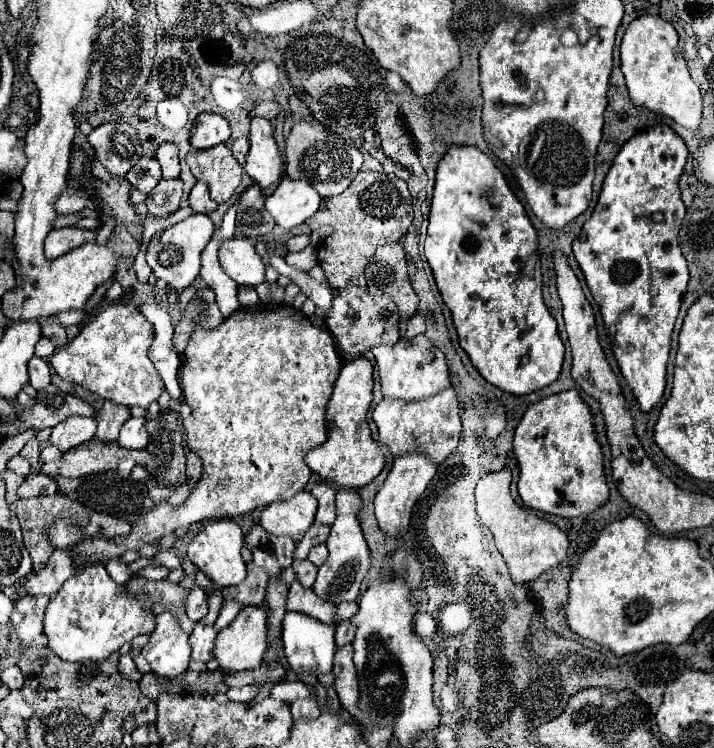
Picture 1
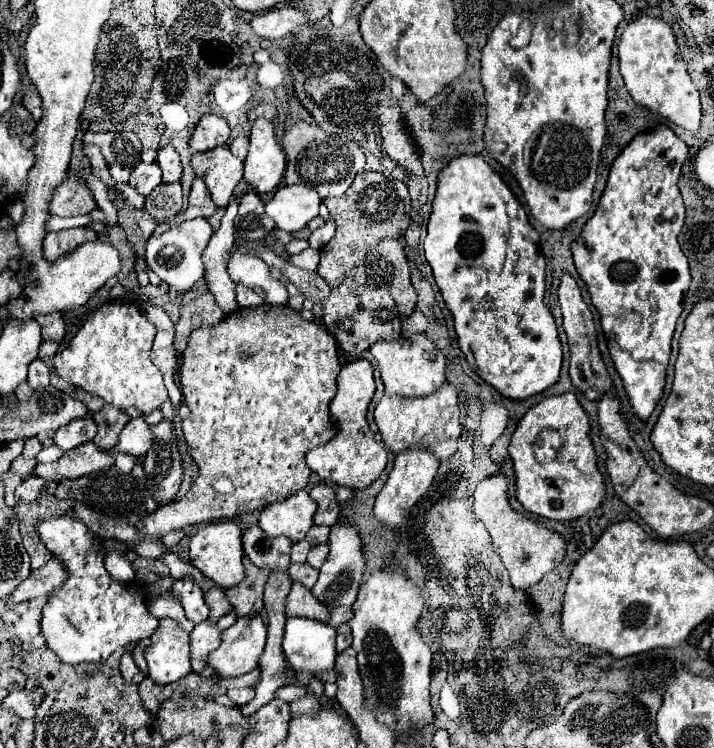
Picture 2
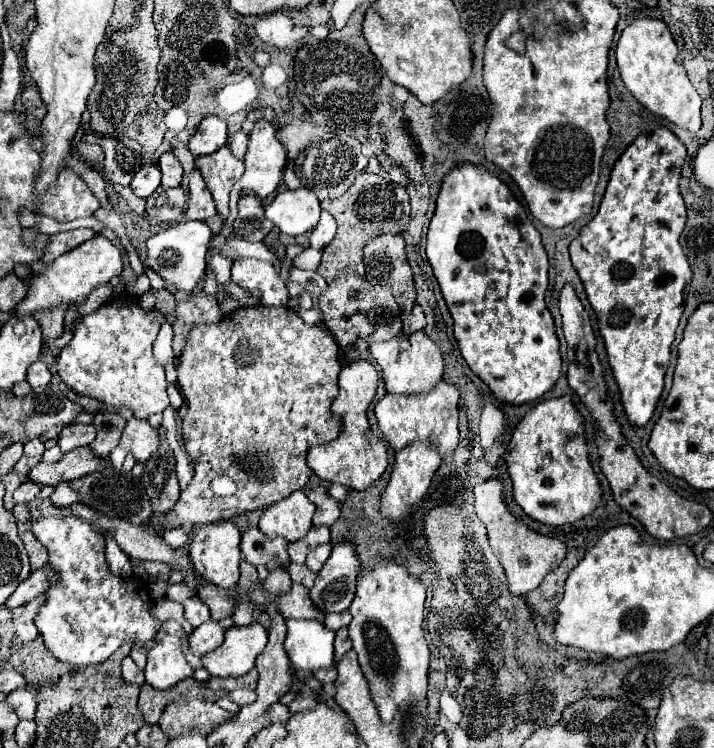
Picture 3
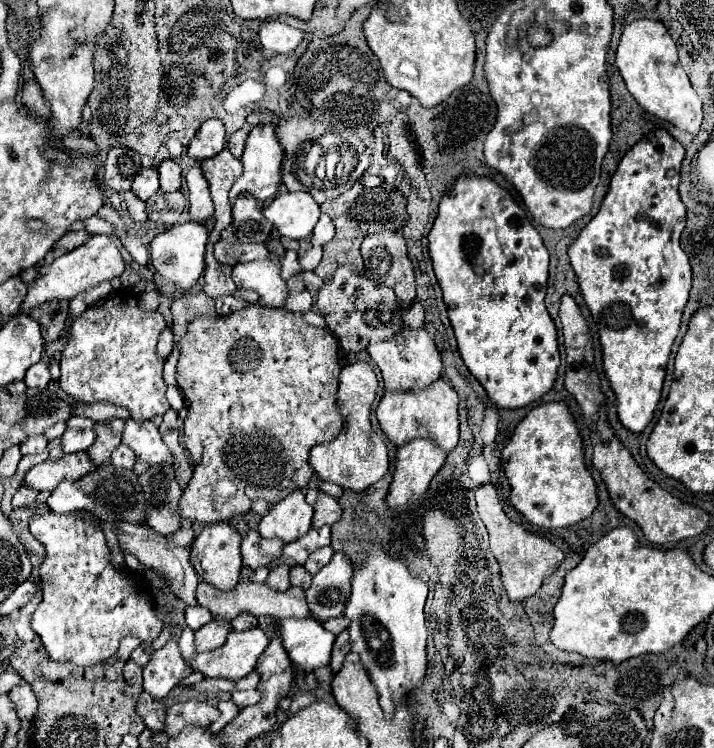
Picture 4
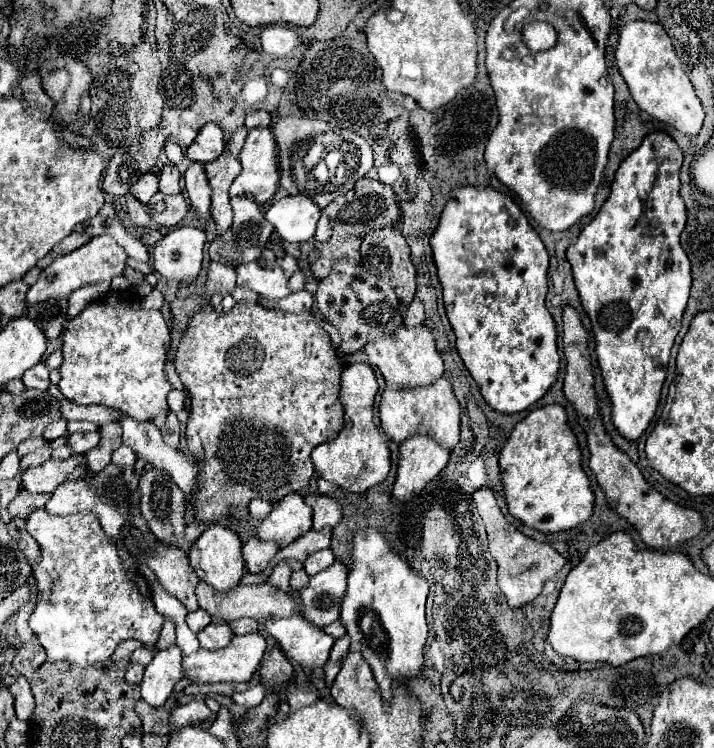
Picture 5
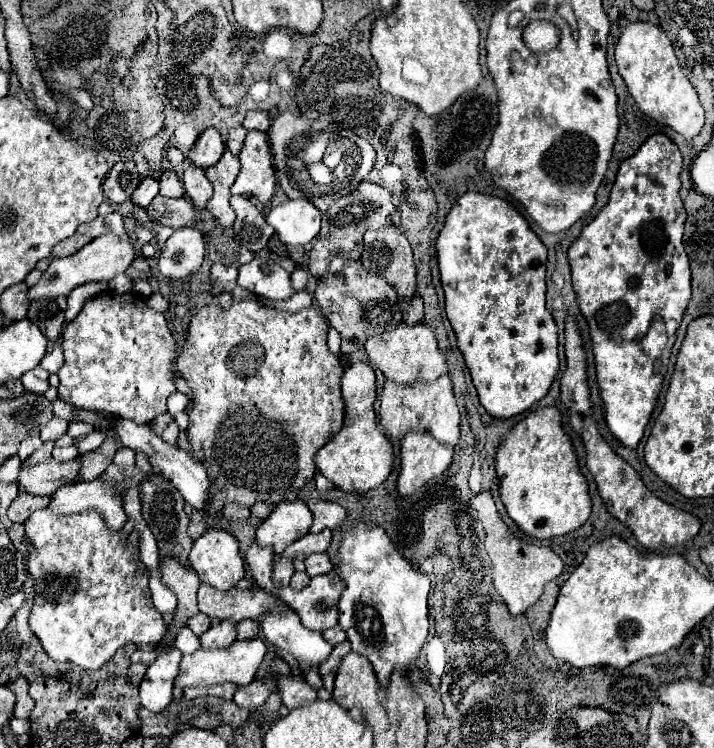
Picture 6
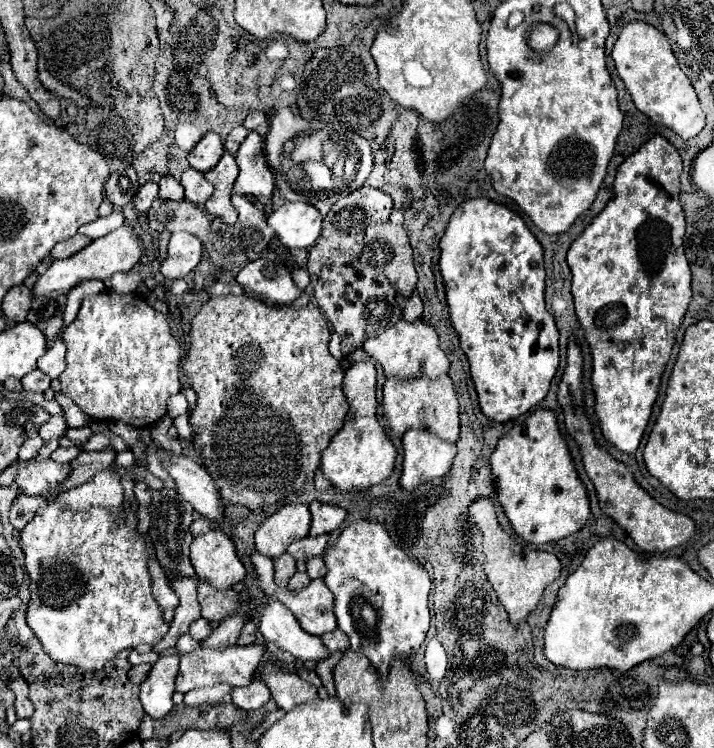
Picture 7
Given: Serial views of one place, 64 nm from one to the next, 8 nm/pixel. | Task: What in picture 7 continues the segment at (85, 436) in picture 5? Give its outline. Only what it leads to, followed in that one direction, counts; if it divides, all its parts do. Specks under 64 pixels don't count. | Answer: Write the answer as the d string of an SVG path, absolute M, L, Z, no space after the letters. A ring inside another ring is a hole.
M92 434L88 438L88 442L84 442L82 450L84 452L98 452L98 450L104 450L108 446L110 446L110 438L108 436L104 436L104 434Z

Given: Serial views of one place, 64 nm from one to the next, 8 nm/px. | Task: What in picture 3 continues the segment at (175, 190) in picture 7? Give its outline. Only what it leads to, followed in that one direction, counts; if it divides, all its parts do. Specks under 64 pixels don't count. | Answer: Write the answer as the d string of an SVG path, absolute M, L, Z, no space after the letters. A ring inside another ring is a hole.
M164 152L158 160L158 168L162 170L162 186L164 188L174 188L180 186L182 180L182 166L178 158L172 152Z

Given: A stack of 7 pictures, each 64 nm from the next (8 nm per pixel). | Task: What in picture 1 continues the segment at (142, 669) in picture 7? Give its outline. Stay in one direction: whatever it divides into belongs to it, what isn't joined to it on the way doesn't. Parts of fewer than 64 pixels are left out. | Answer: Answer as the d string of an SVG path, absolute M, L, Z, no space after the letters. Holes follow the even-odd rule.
M130 654L120 656L120 662L118 662L118 672L120 672L120 676L122 676L122 678L134 680L134 682L138 682L138 680L142 678L142 674L138 672L138 668L136 668L136 664L134 664L134 660L132 660L132 656L130 656Z

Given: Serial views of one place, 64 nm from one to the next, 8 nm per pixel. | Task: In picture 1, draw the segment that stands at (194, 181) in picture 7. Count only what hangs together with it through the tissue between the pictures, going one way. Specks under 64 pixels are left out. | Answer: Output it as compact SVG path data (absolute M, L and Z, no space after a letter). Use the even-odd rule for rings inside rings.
M196 182L190 192L190 206L196 214L210 214L216 210L216 202L210 198L208 186L204 182Z

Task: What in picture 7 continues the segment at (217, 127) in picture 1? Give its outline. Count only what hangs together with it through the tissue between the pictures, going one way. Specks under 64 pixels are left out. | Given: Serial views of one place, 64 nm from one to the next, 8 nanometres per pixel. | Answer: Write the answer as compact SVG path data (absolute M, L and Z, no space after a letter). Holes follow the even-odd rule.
M208 132L188 154L188 162L192 168L200 168L200 172L206 172L208 168L214 168L218 164L222 154L224 144L220 144L220 136L216 132Z

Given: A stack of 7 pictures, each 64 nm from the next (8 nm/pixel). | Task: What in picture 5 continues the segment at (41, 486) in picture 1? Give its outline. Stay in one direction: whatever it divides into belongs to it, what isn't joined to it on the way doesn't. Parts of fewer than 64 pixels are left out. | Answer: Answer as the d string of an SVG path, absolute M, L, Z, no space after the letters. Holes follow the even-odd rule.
M20 490L18 496L10 502L8 512L12 516L28 516L36 508L44 508L44 504L50 500L50 494L32 494L28 490Z

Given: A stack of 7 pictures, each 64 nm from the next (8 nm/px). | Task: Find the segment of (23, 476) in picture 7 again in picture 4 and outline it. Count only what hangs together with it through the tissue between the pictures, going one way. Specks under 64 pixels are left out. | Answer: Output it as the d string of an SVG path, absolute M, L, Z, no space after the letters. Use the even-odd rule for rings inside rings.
M74 452L64 454L60 460L46 460L42 464L36 464L32 470L26 472L24 484L36 490L54 490L64 480L80 480L80 476L86 476L88 472L94 472L96 464L88 458L88 452Z

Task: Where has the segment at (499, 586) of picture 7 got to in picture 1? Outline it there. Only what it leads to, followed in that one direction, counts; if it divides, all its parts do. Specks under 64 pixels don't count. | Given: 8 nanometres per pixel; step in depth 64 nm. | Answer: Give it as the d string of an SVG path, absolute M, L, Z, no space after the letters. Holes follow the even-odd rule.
M502 468L498 472L480 478L475 488L476 512L480 520L494 534L496 546L510 568L512 580L516 584L524 584L536 580L542 572L556 568L566 558L568 536L556 524L518 506L510 494L510 482L512 482L512 472L508 468Z

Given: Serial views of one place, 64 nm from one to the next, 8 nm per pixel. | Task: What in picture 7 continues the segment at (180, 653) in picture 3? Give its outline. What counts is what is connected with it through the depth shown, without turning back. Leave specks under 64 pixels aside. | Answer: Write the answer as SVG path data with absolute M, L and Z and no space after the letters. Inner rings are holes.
M180 654L162 656L154 662L152 672L140 684L140 700L152 718L164 718L172 710L172 694L174 694L174 678L178 676Z

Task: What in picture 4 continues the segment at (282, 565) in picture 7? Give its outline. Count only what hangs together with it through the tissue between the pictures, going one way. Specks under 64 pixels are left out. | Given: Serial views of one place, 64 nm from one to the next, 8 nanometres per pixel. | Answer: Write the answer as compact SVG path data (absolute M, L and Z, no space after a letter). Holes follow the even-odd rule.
M276 566L276 568L272 568L264 584L270 586L272 590L288 590L288 588L290 588L288 570L290 570L288 566Z

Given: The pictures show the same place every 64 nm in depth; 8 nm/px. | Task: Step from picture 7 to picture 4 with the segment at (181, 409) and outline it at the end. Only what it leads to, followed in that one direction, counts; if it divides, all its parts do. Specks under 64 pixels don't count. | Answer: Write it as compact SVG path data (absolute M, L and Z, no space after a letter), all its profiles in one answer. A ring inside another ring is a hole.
M168 388L166 396L168 396L168 402L170 402L170 408L174 408L176 412L180 408L184 408L184 396L182 396L182 392L178 388Z

